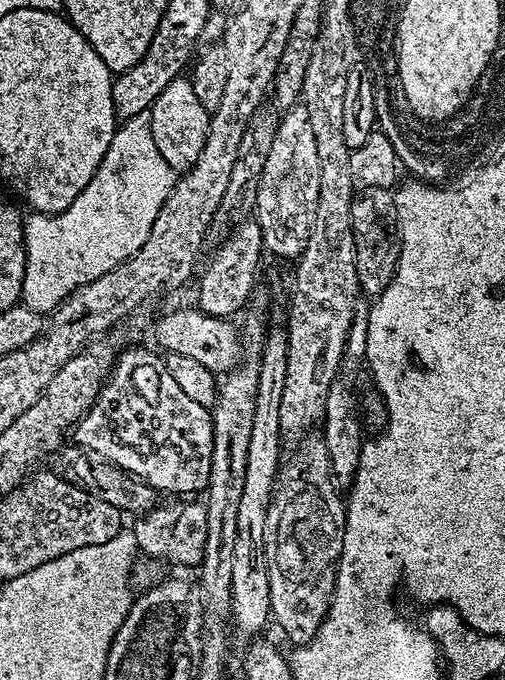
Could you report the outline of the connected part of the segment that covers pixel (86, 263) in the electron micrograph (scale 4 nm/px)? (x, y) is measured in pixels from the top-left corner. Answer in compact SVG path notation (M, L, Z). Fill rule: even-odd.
M143 112L123 121L117 127L110 142L110 150L106 150L106 158L102 158L94 178L86 190L74 198L72 205L65 212L55 214L33 211L32 217L24 220L26 274L20 291L22 303L38 313L51 313L74 289L94 282L94 278L102 278L102 274L114 270L122 261L129 260L142 246L142 242L146 242L150 226L154 226L154 218L158 218L158 210L162 210L162 202L166 202L173 183L171 166L166 158L162 158L162 154L158 154L158 146L154 146L151 115Z

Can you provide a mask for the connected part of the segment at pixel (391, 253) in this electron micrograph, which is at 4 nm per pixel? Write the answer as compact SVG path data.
M386 188L363 189L352 202L354 254L360 291L365 297L375 298L390 286L400 257L400 227L398 210L392 192Z

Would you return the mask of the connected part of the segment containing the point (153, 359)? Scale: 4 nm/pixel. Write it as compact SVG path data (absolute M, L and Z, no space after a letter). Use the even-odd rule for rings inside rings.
M125 347L117 355L116 363L112 366L112 375L101 388L100 395L96 397L88 413L74 429L75 443L97 457L117 464L161 493L203 493L207 489L211 472L213 413L194 402L194 398L190 398L182 390L182 386L178 386L178 382L164 365L163 355L155 356L148 348L132 347Z

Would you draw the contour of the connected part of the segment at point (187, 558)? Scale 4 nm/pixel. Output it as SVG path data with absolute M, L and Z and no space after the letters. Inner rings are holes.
M172 498L169 504L160 502L155 508L143 513L135 522L136 547L153 561L165 560L168 564L181 564L195 569L203 562L207 536L207 503L196 498Z

